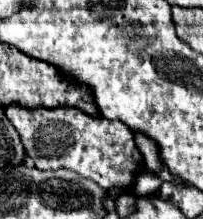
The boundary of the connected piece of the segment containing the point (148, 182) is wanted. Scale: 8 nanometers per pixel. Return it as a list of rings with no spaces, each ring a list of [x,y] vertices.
[[[150,171],[140,175],[135,183],[135,192],[140,195],[147,195],[156,192],[162,184],[161,179]]]

